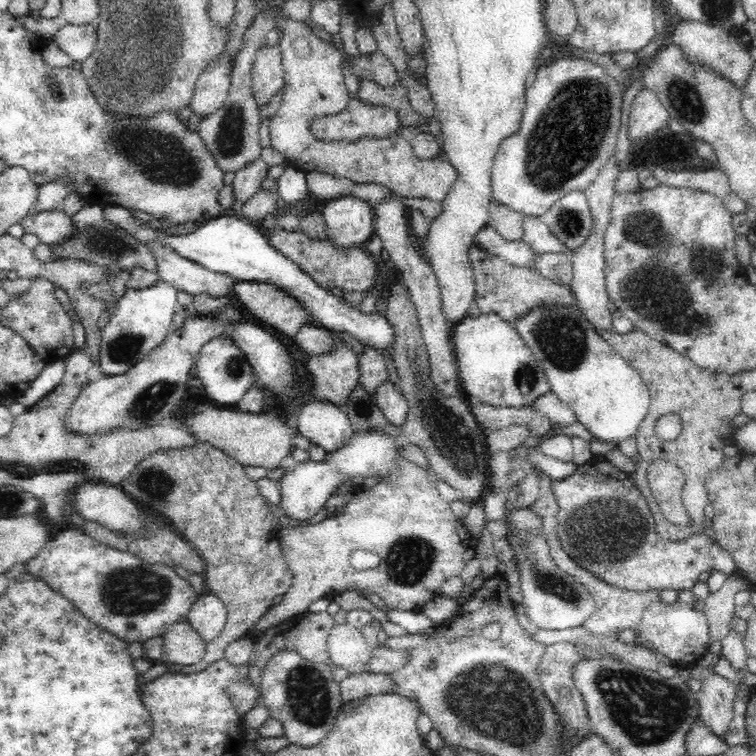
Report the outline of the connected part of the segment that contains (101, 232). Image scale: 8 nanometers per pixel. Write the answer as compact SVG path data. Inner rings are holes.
M84 206L74 216L74 222L80 234L68 244L54 246L54 250L62 256L62 260L82 260L90 264L106 264L108 268L118 268L118 270L128 270L128 272L132 272L138 266L144 268L146 272L158 272L158 260L152 254L152 248L138 244L138 240L118 230L118 226L110 226L106 220L102 220L102 206Z

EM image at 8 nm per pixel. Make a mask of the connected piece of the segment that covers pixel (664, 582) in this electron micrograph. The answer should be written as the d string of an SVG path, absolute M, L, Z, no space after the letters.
M590 458L586 466L576 468L574 474L568 476L566 480L558 480L558 482L554 480L554 498L560 506L558 540L562 544L562 550L574 562L578 562L578 566L592 572L596 578L602 578L610 586L632 590L632 592L650 592L650 590L686 592L692 590L694 584L698 584L698 576L702 572L718 570L728 576L736 572L736 562L730 556L730 552L726 552L720 546L714 546L706 534L692 534L682 542L664 540L656 530L656 522L646 504L644 494L632 484L632 478L626 472L620 472L608 460Z

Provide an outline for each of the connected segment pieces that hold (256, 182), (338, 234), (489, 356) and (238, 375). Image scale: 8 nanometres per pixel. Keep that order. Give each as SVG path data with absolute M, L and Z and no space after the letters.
M258 158L256 162L244 166L242 170L236 172L234 176L234 182L232 182L232 206L230 206L230 212L234 212L236 216L242 212L244 204L256 194L260 192L260 184L262 180L268 178L268 166Z
M354 196L328 200L322 210L328 222L328 234L336 246L360 246L376 236L374 226L378 218L378 206Z
M498 314L464 318L458 326L454 326L452 344L458 354L456 364L460 362L460 382L464 392L480 398L482 404L496 408L524 408L552 392L544 364L534 358L512 324Z
M220 336L202 348L200 360L196 362L196 368L194 368L194 376L198 376L204 382L206 400L214 400L220 404L238 404L244 398L244 394L252 388L254 368L246 358L246 354L242 354L242 350L230 338Z

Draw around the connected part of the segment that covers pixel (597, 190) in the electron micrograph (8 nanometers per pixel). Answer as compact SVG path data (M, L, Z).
M612 154L608 164L596 176L596 180L584 190L588 200L590 200L594 226L590 230L590 238L586 238L586 242L578 250L574 250L574 258L572 258L572 262L574 262L574 282L570 286L572 294L578 300L578 308L584 312L584 318L590 320L594 324L594 328L602 328L602 330L608 330L608 332L612 332L612 318L610 318L610 310L608 310L608 304L612 300L610 300L610 294L608 294L608 288L606 288L604 238L606 238L608 224L612 220L610 212L612 212L612 202L614 202L614 196L616 196L614 186L616 186L616 176L618 174L620 174L620 166L616 166L616 154Z

